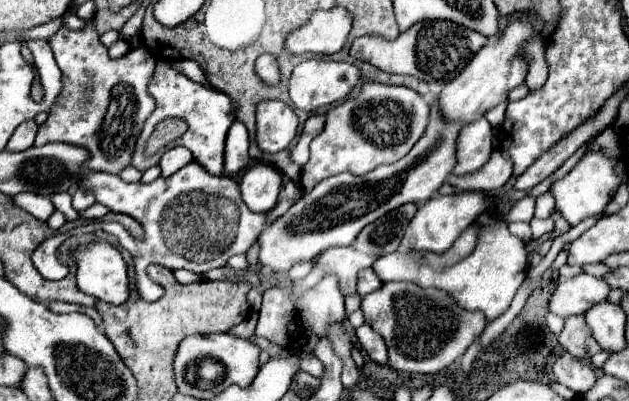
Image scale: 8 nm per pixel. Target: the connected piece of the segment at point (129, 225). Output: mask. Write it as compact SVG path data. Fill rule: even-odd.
M109 212L105 218L106 220L112 220L121 223L136 239L141 239L144 235L141 225L134 218L126 214Z

